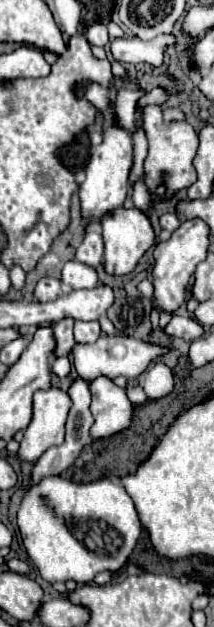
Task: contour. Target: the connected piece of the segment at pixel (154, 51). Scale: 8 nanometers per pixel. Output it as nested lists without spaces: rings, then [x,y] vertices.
[[[159,35],[151,41],[143,41],[137,37],[123,37],[111,41],[111,53],[121,63],[149,63],[153,67],[163,65],[163,53],[169,47],[175,47],[177,39],[175,35]]]

